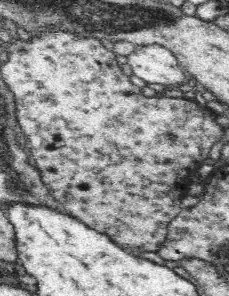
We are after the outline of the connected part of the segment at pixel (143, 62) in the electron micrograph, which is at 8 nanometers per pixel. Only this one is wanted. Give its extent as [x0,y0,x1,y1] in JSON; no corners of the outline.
[127,44,183,87]

